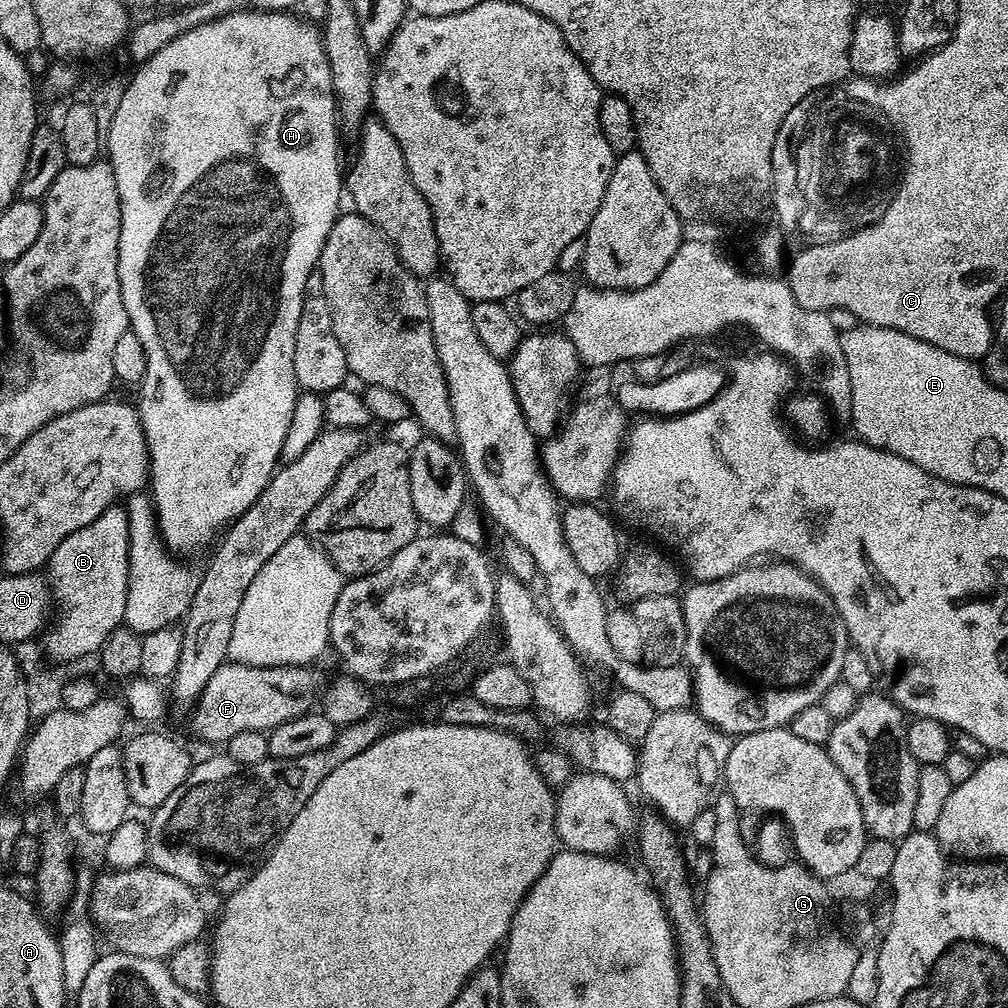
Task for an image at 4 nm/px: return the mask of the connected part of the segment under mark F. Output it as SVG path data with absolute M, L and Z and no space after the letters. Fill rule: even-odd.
M225 662L214 670L214 678L206 682L206 690L202 690L199 700L196 701L192 712L192 732L200 740L208 744L227 745L234 734L242 734L242 730L258 730L269 733L273 728L282 726L294 718L304 716L317 707L318 701L323 697L326 679L316 666L299 664L298 666L246 666Z

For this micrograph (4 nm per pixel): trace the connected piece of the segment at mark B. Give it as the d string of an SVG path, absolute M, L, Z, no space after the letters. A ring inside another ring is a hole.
M113 506L105 510L90 526L74 530L54 550L46 565L46 579L54 593L55 603L60 604L61 616L56 625L43 633L44 652L52 660L80 660L83 656L99 653L106 638L114 629L124 624L126 598L128 597L128 571L130 570L130 526L123 507Z

